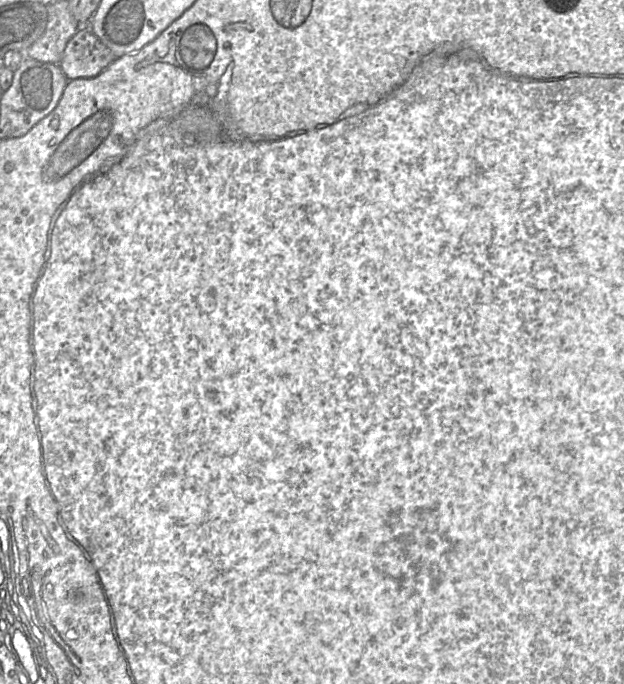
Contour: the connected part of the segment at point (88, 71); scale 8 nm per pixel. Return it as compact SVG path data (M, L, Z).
M83 25L68 41L59 66L68 80L94 78L115 59L90 27Z

